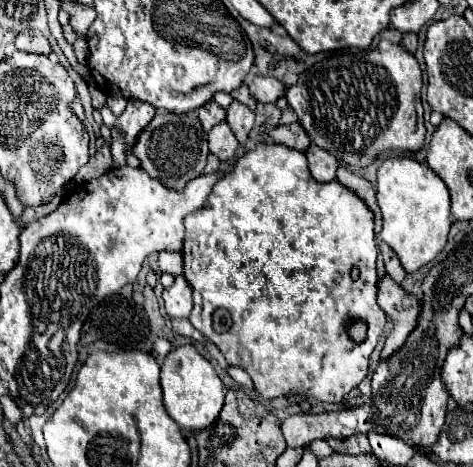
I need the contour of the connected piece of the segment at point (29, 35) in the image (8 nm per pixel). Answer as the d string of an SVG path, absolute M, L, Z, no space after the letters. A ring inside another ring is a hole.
M34 29L22 31L16 37L16 49L24 51L24 53L42 53L42 55L48 55L52 51L48 39L40 31L34 31Z

